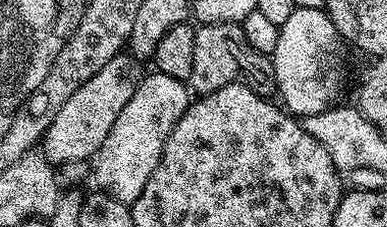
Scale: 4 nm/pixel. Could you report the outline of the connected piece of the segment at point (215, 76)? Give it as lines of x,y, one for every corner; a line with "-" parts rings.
207,23
197,27
195,58
192,59
191,77
187,80
194,96
210,95
223,85
242,83
255,93
269,97
276,92
275,69
270,56
251,49
240,23

